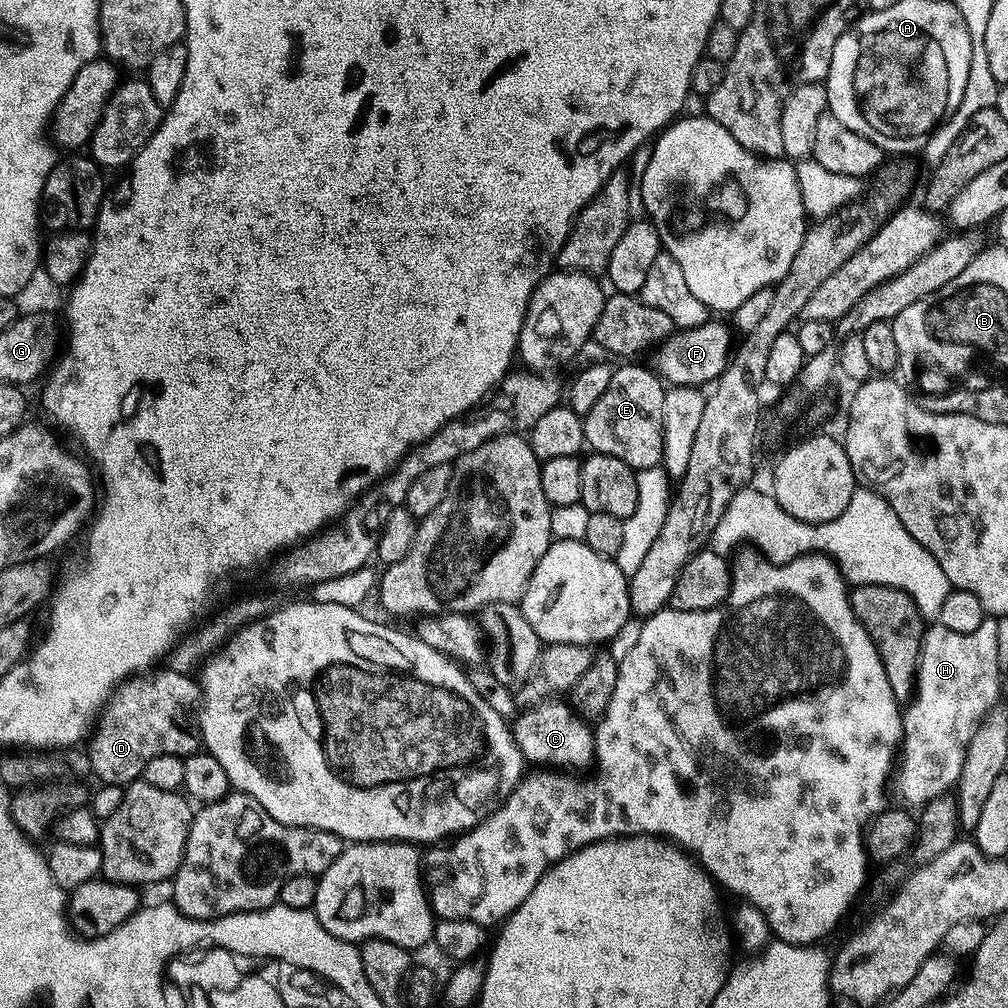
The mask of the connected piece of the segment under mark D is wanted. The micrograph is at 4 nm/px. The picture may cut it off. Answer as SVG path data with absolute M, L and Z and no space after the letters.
M167 666L128 677L112 691L90 733L86 751L91 775L96 775L101 785L127 786L143 777L146 762L150 762L150 758L158 758L158 754L186 757L201 751L200 730L194 715L201 699L200 685L189 673L175 672Z

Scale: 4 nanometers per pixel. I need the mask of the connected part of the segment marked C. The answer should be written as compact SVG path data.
M544 698L539 701L541 704L525 712L523 709L510 724L514 742L529 765L547 766L552 770L591 769L596 758L593 729L573 711L571 703L564 701L563 704L560 700L563 699Z

